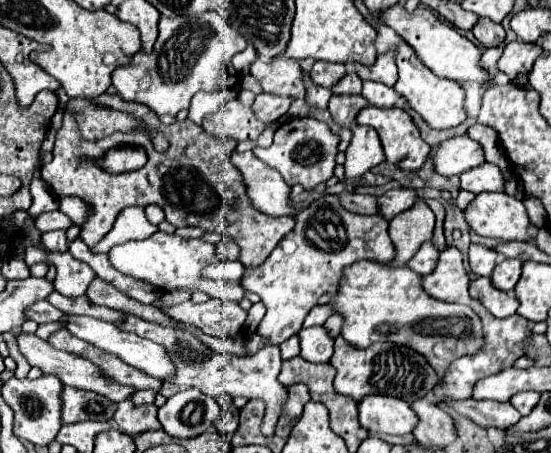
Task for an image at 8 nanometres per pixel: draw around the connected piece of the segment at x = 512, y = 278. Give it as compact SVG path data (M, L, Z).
M509 258L509 260L503 260L501 264L495 266L493 274L491 274L491 282L495 288L499 290L513 290L515 284L519 282L519 276L521 276L521 260L517 258Z

